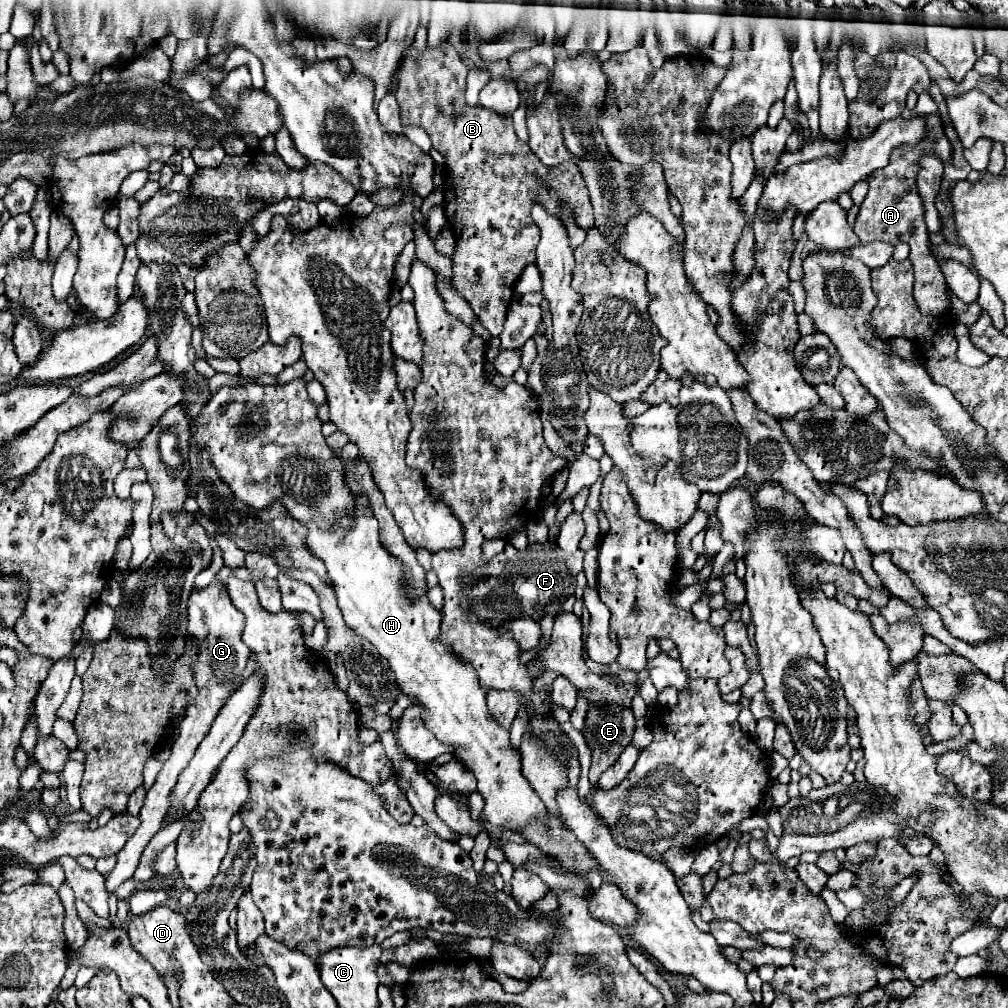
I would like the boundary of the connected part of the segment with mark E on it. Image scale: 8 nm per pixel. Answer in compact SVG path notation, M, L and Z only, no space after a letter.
M590 707L586 715L584 739L592 749L592 767L590 783L596 785L600 775L616 763L620 753L628 747L634 733L636 719L632 709L608 707L608 711L596 711Z

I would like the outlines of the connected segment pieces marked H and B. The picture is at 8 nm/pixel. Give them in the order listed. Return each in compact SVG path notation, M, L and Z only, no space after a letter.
M356 499L354 527L342 543L338 541L340 529L328 533L314 523L306 527L306 543L324 561L346 623L388 659L400 689L424 707L424 723L436 739L456 747L456 757L478 781L478 793L486 801L484 815L488 821L512 829L528 823L532 817L544 817L546 807L522 777L520 755L510 747L510 733L494 721L486 707L486 691L476 683L476 671L468 663L460 663L460 659L448 655L448 647L440 639L442 613L430 605L426 595L416 601L406 597L402 583L406 567L380 545L378 521L372 517L368 499Z
M450 43L434 49L426 47L422 53L414 47L406 47L404 59L400 63L400 87L396 89L394 97L400 107L402 125L422 127L432 139L434 149L444 155L444 213L448 219L448 227L456 235L456 249L452 255L452 285L456 293L460 293L470 303L488 333L492 337L498 337L504 329L506 313L514 297L514 285L524 267L536 261L540 229L532 221L532 205L540 203L550 215L560 217L560 203L566 203L570 207L574 223L582 229L590 229L594 225L594 215L586 183L574 163L568 163L568 169L542 165L532 149L516 137L510 115L498 115L488 109L466 105L466 73L468 67L462 63Z

